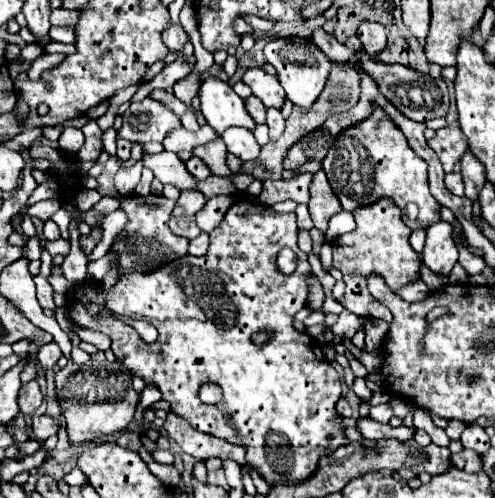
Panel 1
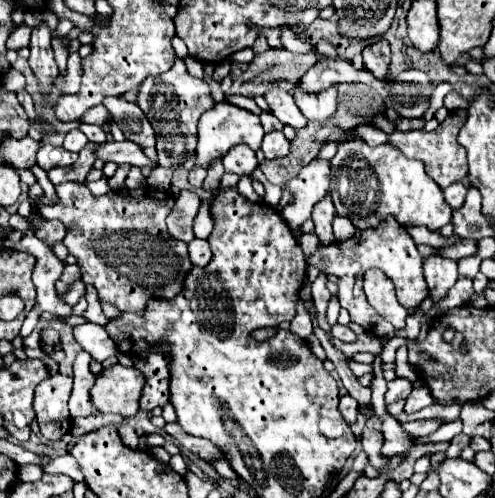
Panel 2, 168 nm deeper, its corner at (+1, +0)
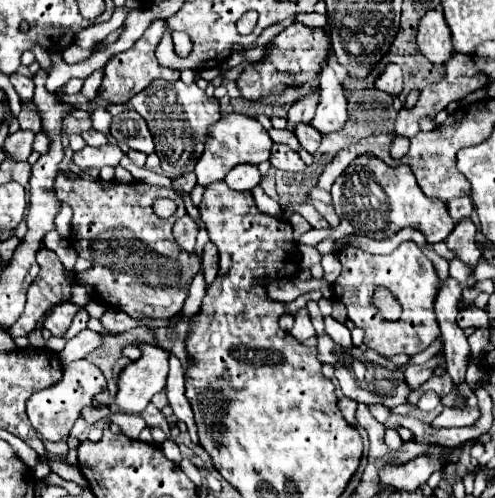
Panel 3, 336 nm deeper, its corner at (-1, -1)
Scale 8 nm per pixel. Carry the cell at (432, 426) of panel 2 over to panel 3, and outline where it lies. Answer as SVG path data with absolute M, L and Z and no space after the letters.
M444 409L434 421L432 427L464 427L472 425L478 419L478 409Z

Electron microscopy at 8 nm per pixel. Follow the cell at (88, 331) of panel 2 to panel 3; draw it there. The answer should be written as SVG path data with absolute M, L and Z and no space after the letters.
M76 361L76 363L66 365L64 373L62 373L62 381L58 381L58 385L50 385L44 391L38 391L28 399L26 413L28 413L32 427L46 441L64 439L70 433L74 421L78 419L82 407L90 405L92 397L96 393L100 393L104 385L106 385L106 379L104 379L104 373L100 371L98 365L94 365L90 361Z

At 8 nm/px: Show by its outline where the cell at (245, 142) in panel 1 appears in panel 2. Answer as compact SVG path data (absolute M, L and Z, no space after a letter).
M240 144L240 146L232 148L232 152L228 152L228 156L224 156L222 164L224 164L226 172L238 174L238 176L250 176L256 170L258 160L250 148L244 148L244 144Z

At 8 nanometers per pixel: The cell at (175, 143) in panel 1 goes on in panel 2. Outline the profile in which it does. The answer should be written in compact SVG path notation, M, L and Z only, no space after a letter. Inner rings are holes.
M176 58L174 66L168 72L160 74L156 78L146 78L140 84L136 104L142 108L142 112L146 114L146 118L150 120L150 124L154 128L160 166L176 168L176 166L182 166L182 162L194 154L196 122L206 110L214 108L216 102L208 90L208 84L204 88L204 82L190 76L184 62L180 58ZM174 136L178 136L178 138L174 138Z

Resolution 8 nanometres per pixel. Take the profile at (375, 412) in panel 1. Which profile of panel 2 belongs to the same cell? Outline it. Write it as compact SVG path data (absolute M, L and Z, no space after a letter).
M396 378L392 382L388 382L388 392L386 392L386 402L394 402L400 398L408 398L408 394L412 392L412 382L408 378Z

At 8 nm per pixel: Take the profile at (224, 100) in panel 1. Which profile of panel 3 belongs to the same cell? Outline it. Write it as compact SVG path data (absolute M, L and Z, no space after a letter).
M226 113L214 125L210 125L210 137L206 137L206 149L198 159L194 169L200 185L210 185L226 177L226 173L238 163L262 163L270 157L272 139L258 119L242 115L242 113Z

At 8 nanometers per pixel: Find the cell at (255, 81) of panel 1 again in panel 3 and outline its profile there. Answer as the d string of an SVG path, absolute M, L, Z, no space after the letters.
M296 125L296 127L294 127L294 135L298 137L300 145L302 145L308 153L312 153L312 155L316 153L322 135L320 135L312 125Z

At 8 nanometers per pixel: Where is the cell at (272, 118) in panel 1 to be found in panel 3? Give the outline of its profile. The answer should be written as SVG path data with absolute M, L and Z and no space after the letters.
M272 145L272 155L270 155L270 163L276 169L284 169L284 171L302 171L304 169L304 161L298 157L296 151L292 151L288 145Z

